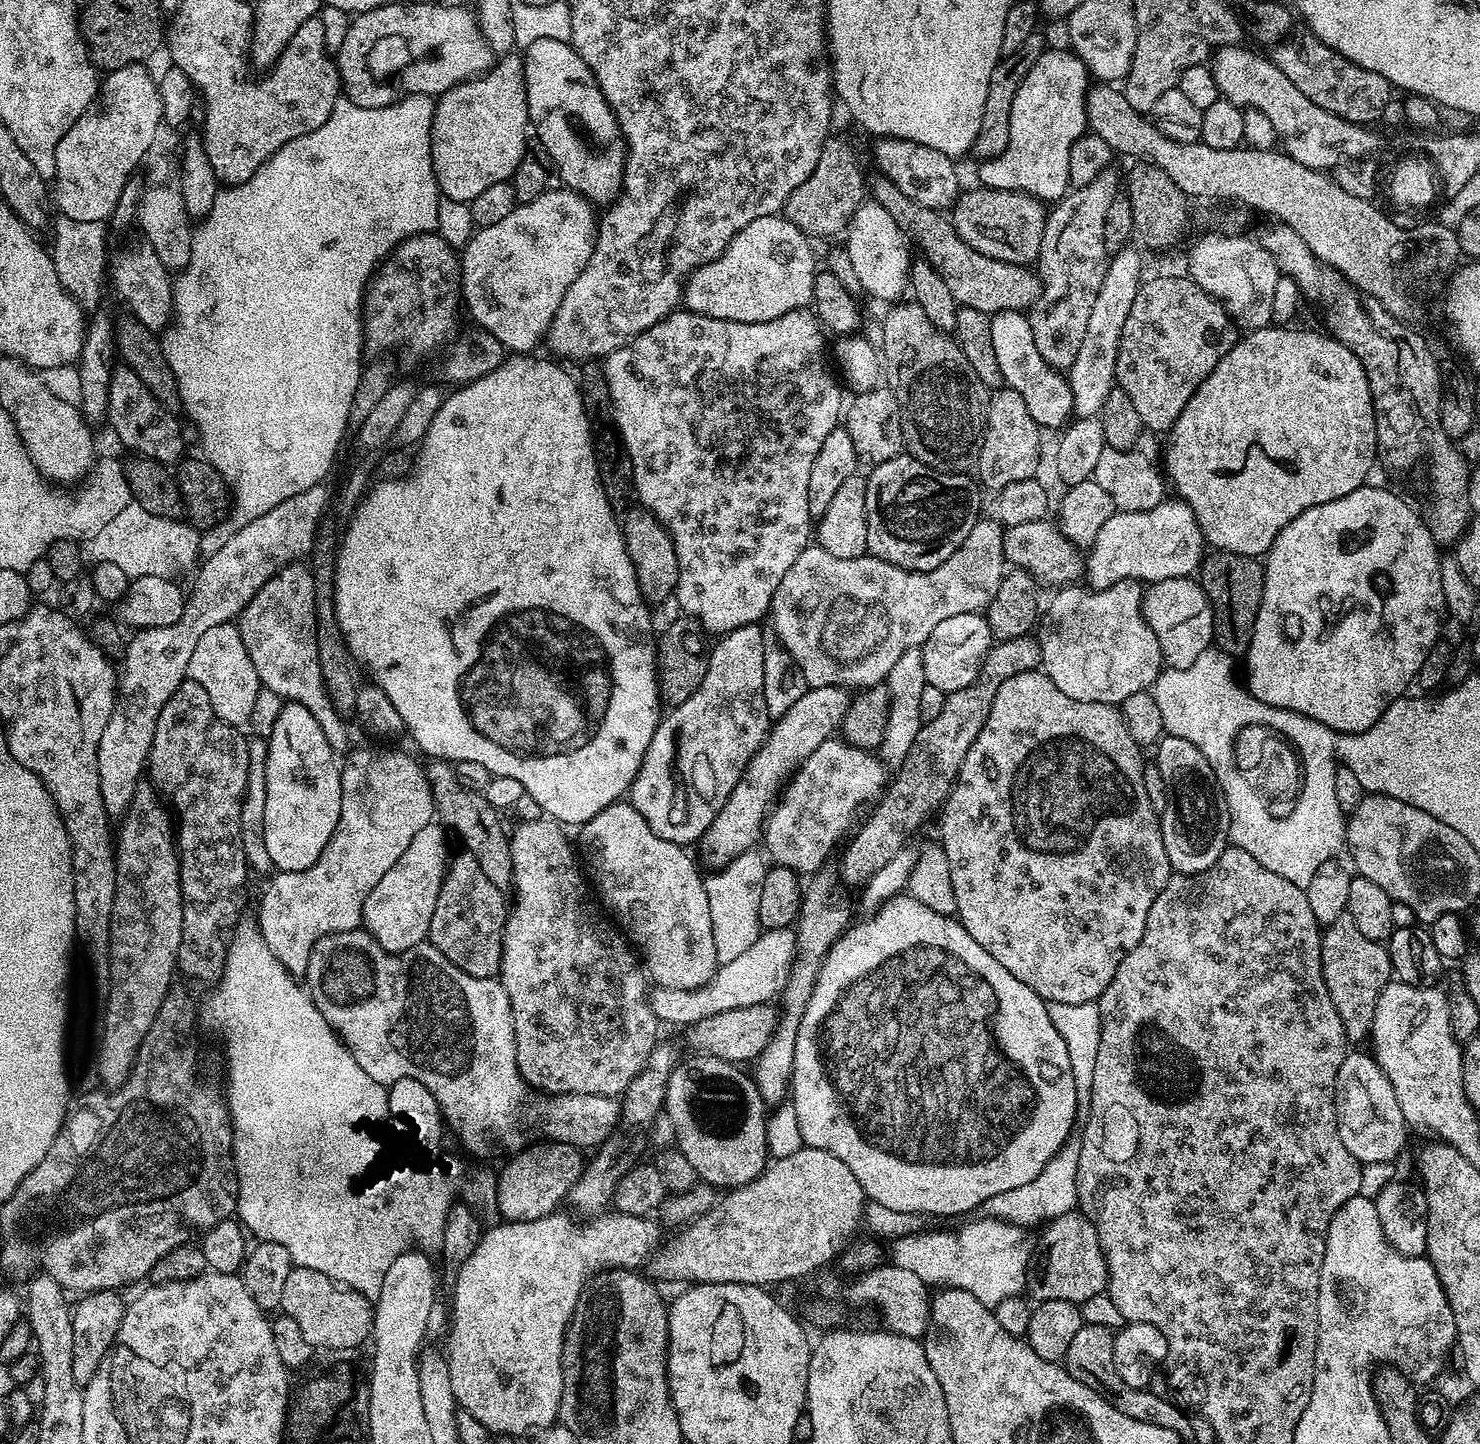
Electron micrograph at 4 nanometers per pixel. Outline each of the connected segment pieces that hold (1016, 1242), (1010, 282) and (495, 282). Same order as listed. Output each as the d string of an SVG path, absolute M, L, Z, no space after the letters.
M972 1220L953 1232L921 1230L891 1241L891 1263L918 1274L929 1286L943 1286L966 1290L978 1302L994 1306L1011 1296L1019 1296L1028 1283L1028 1270L1032 1263L1033 1241L1029 1233L1005 1220Z
M879 174L867 177L866 192L871 203L882 206L882 210L886 210L886 214L890 214L894 222L898 222L905 237L924 251L921 252L923 259L928 260L934 270L938 270L942 282L946 282L950 294L954 294L957 305L989 314L1024 312L1040 296L1041 280L1031 267L998 262L998 258L986 258L986 254L978 254L974 246L966 246L966 242L958 238L951 219L943 211L922 206L914 202L914 198L906 198L906 194L902 194L902 190L894 186L894 182Z
M561 186L528 204L517 203L516 209L506 214L502 222L479 229L464 245L460 262L462 304L466 316L468 312L469 318L476 323L473 325L494 334L509 353L531 353L535 349L532 347L545 339L554 314L558 314L558 306L562 306L566 290L570 290L574 278L578 278L590 258L598 227L597 213L592 211L594 208L589 201L571 188Z

